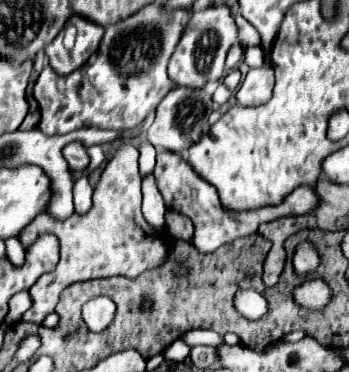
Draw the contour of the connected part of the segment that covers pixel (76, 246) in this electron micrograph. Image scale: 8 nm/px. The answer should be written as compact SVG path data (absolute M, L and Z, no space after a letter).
M123 144L113 160L101 174L101 180L93 192L93 208L87 214L73 214L67 220L57 220L51 214L43 214L35 218L23 234L19 234L23 246L27 249L35 236L43 232L57 234L61 244L61 260L59 266L43 274L33 288L29 290L33 306L23 314L21 320L41 324L47 314L51 314L57 306L57 296L71 284L85 282L89 278L111 278L111 276L127 276L135 278L145 270L159 266L167 254L167 234L157 232L149 226L141 214L141 186L137 172L137 150L131 144Z

